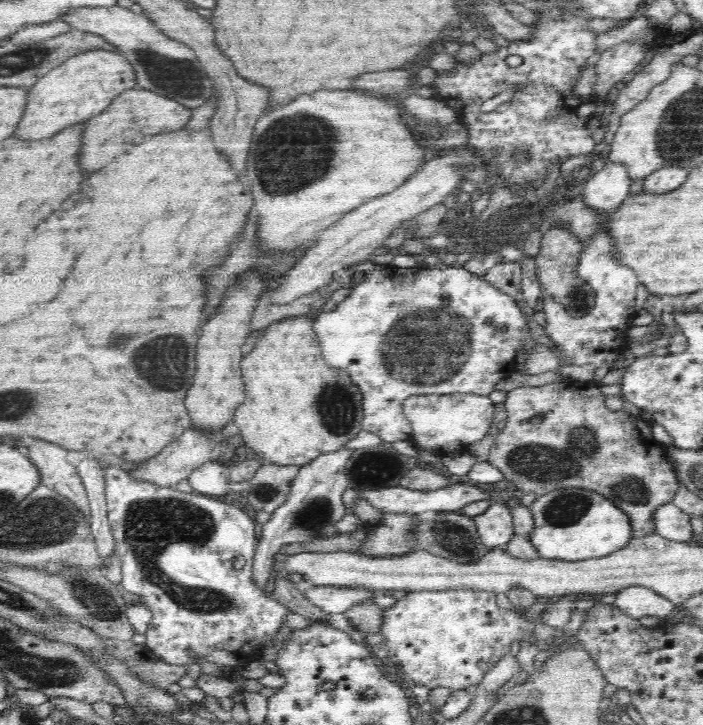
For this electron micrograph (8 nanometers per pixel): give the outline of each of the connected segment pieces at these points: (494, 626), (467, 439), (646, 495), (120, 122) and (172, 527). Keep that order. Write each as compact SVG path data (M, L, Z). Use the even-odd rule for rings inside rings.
M442 590L409 592L405 598L398 600L397 604L384 609L384 622L380 626L380 633L384 636L384 644L388 647L386 662L390 665L400 665L400 675L412 680L414 684L426 686L429 690L434 688L450 688L454 691L478 686L486 672L500 658L510 654L510 644L516 640L529 645L535 641L533 637L534 626L539 622L527 620L516 609L504 609L496 603L497 595L494 592L481 592L480 590Z
M430 393L429 395L412 395L402 402L402 410L412 425L410 438L417 447L432 450L443 457L468 448L470 443L482 440L489 433L495 404L489 396L460 393Z
M552 382L551 384L544 384L538 387L518 387L511 391L508 391L506 396L506 402L503 402L506 409L506 424L504 428L497 433L494 444L490 447L490 453L488 456L488 462L492 466L500 469L504 479L512 482L512 488L520 489L524 494L534 492L537 497L543 494L548 494L553 490L567 489L567 488L584 488L596 491L600 495L605 496L612 503L617 504L620 511L624 511L625 514L630 517L630 523L632 526L633 538L642 538L655 531L655 523L653 517L660 506L668 503L672 503L672 500L680 488L679 477L675 467L670 462L669 455L665 453L666 445L657 442L652 435L652 423L644 421L640 414L632 415L624 413L623 409L618 411L609 410L606 407L605 396L600 391L600 386L594 382ZM534 416L543 416L542 422L536 422Z
M138 86L125 90L118 98L114 98L113 104L110 104L102 114L98 116L94 115L90 120L86 120L84 124L84 134L82 134L82 148L80 148L80 156L78 156L78 162L80 162L80 168L84 172L94 172L94 170L100 170L102 166L110 164L116 154L122 152L122 144L130 144L130 142L140 142L140 136L152 136L152 134L166 134L166 132L176 132L180 130L192 116L191 109L179 104L177 101L171 100L169 97L159 96L151 90L143 89Z
M118 466L107 467L103 473L105 476L107 518L116 542L116 551L120 556L120 565L122 565L123 578L119 588L131 600L143 602L152 611L153 617L148 630L145 632L147 648L167 664L187 666L195 663L196 659L200 659L216 664L218 668L230 668L231 675L237 674L247 663L258 661L261 654L260 648L274 645L272 636L282 628L286 616L291 612L286 605L278 603L273 594L266 594L263 588L253 582L253 561L258 542L255 536L254 520L243 509L222 502L216 497L204 494L195 495L194 493L179 491L176 487L164 487L151 482L142 482L132 478L128 472Z

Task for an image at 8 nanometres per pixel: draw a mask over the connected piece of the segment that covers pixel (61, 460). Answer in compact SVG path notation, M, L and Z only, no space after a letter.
M22 438L20 442L28 448L28 458L36 465L41 482L68 498L90 520L87 492L76 467L66 459L68 450L34 438Z

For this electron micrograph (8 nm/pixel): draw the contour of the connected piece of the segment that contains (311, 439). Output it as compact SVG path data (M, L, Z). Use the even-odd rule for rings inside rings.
M313 311L308 315L296 316L290 319L278 320L277 322L270 323L268 328L264 331L259 339L256 341L253 349L243 356L241 360L241 375L246 387L245 399L242 404L238 405L236 412L233 415L233 421L240 429L240 436L242 436L245 445L252 449L253 452L261 456L264 462L274 463L279 465L296 465L301 467L303 464L309 463L314 460L318 455L334 452L342 449L342 446L349 440L352 440L358 432L363 428L361 425L363 419L363 398L360 389L352 383L350 375L342 369L334 369L326 363L322 358L322 349L318 342L318 337L314 332L313 324L315 322L317 311Z

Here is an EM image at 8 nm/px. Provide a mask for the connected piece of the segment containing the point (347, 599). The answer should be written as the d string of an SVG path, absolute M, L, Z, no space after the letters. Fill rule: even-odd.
M316 586L311 590L304 592L305 598L313 604L318 605L320 609L326 612L345 613L352 606L366 603L377 596L378 590L372 588L334 588L326 586Z

